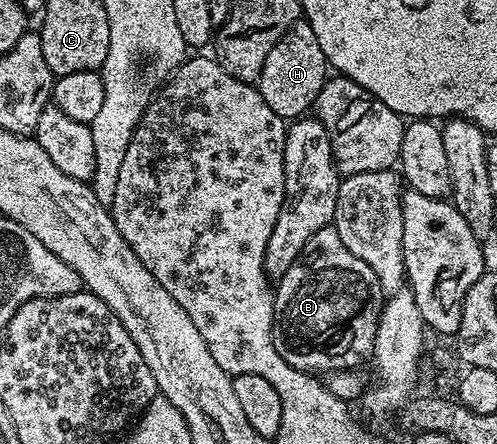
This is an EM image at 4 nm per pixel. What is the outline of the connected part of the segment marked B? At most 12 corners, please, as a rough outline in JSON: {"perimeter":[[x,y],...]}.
{"perimeter":[[334,226],[278,280],[277,354],[370,361],[385,297]]}

